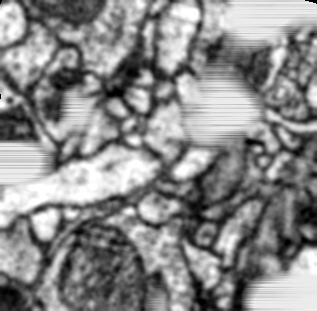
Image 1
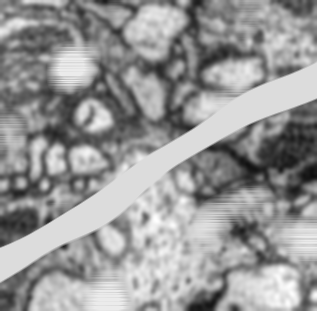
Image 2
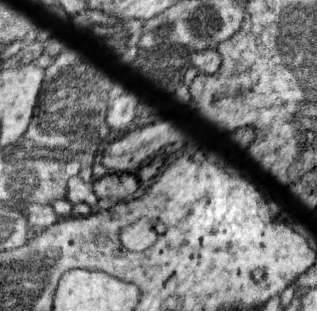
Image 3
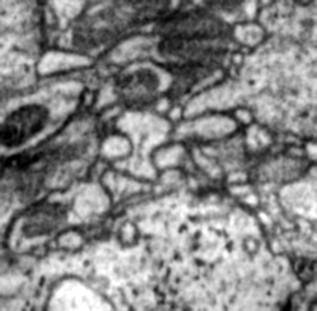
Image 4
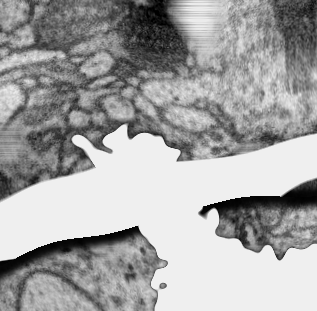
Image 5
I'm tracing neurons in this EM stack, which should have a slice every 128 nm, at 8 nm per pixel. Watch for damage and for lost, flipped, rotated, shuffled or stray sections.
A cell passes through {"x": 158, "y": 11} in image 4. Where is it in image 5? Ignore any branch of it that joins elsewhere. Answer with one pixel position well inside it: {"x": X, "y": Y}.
{"x": 89, "y": 8}

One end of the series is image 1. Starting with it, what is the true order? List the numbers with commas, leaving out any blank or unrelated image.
1, 2, 3, 5, 4

